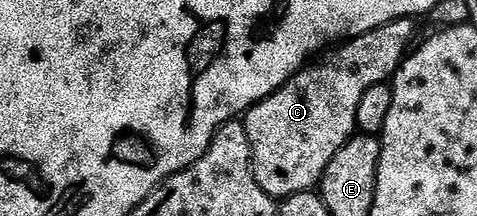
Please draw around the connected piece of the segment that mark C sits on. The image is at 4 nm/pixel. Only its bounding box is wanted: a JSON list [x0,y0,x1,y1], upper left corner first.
[242,18,413,200]

